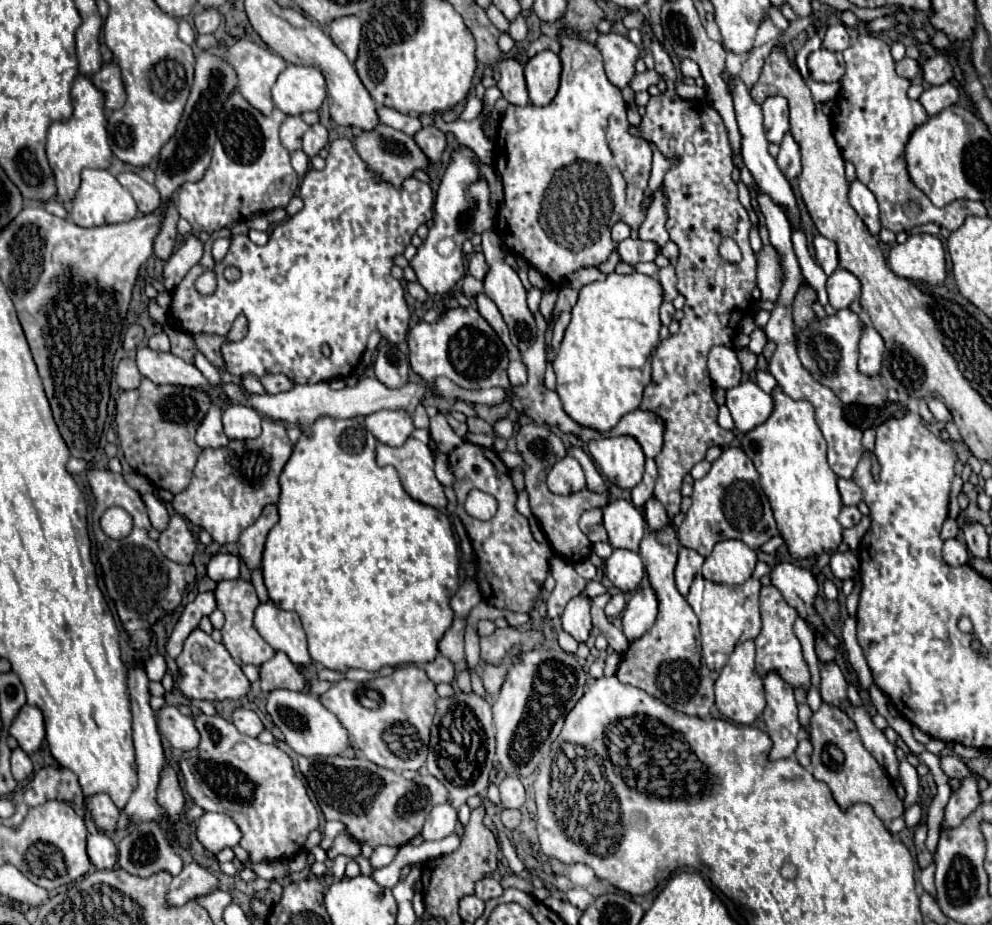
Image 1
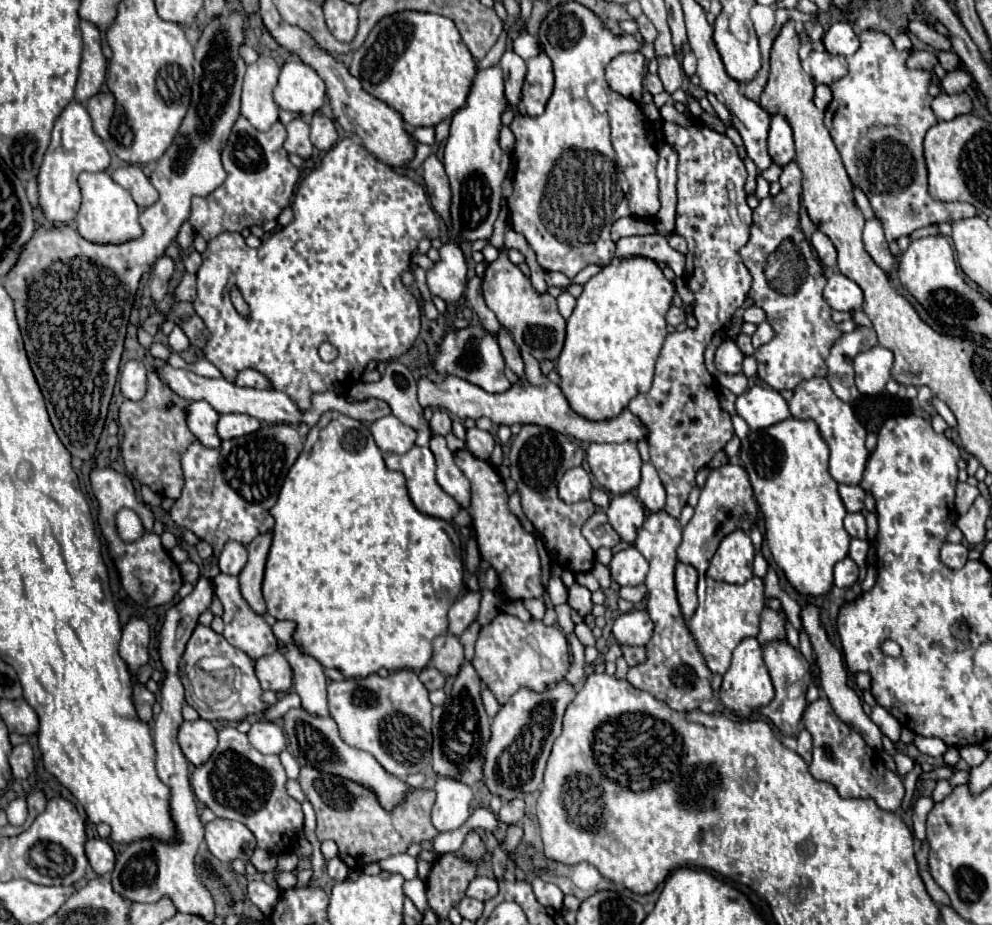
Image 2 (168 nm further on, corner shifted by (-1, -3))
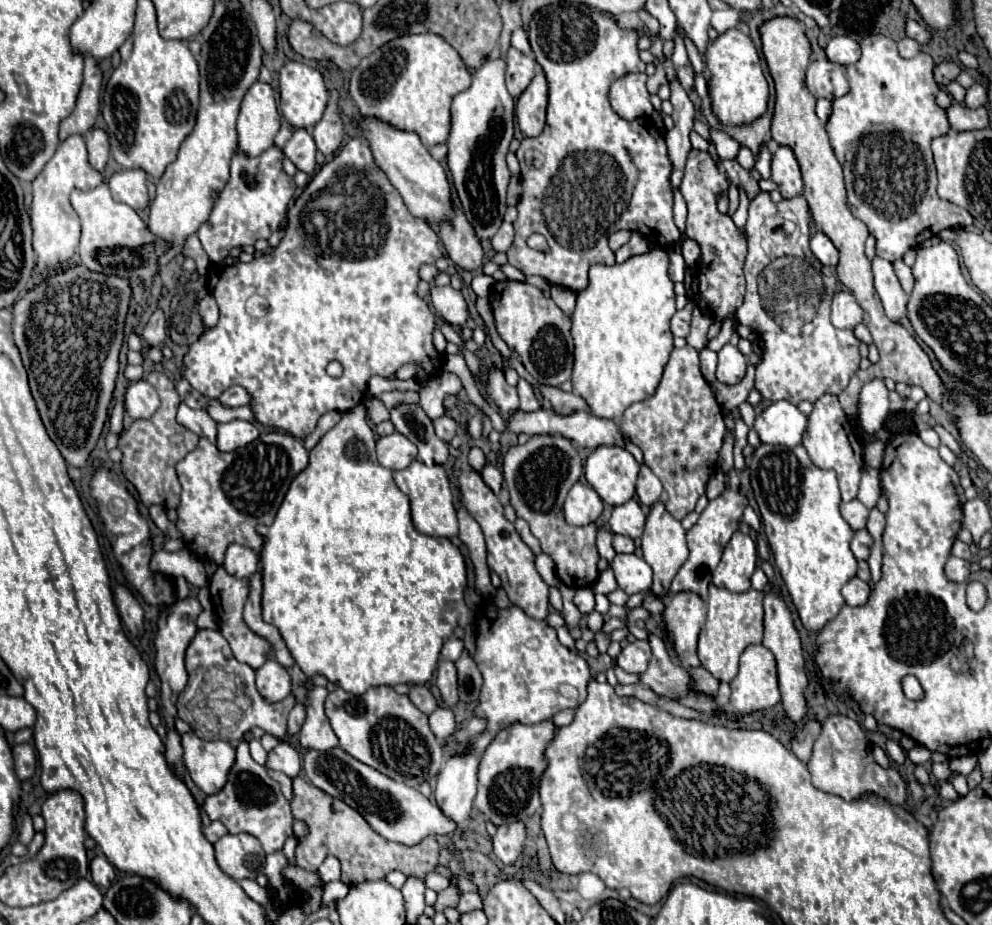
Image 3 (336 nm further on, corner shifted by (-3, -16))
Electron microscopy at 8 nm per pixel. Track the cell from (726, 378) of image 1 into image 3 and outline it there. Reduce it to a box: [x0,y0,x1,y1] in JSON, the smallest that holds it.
[716,344,746,386]

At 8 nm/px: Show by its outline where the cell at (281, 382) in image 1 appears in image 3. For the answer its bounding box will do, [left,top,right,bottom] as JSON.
[218,386,252,406]

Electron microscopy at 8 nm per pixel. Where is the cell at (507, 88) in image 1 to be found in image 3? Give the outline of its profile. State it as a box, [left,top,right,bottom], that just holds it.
[506,46,536,98]

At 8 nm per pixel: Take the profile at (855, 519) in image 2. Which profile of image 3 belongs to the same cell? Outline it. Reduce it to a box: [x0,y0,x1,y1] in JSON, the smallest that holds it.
[850,530,872,560]

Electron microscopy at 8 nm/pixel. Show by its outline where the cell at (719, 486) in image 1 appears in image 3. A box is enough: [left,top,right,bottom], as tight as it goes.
[670,488,748,600]

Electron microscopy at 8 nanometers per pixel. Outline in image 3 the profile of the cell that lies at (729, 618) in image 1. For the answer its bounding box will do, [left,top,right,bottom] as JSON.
[698,584,764,682]

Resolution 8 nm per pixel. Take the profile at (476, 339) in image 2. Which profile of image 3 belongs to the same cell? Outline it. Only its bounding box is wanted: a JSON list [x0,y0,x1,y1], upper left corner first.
[486,366,518,414]

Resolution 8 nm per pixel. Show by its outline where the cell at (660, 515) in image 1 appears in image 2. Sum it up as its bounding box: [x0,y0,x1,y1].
[636,463,666,511]

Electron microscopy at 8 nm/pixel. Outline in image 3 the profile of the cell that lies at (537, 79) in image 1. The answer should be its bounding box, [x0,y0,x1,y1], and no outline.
[516,72,548,136]

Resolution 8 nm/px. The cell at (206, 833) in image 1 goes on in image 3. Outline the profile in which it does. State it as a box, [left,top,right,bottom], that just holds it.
[214,834,266,880]

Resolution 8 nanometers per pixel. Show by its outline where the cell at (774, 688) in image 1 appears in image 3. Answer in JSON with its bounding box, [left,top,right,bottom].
[762,586,808,724]

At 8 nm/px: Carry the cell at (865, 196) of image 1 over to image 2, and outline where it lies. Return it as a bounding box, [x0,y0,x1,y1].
[864,219,894,275]

